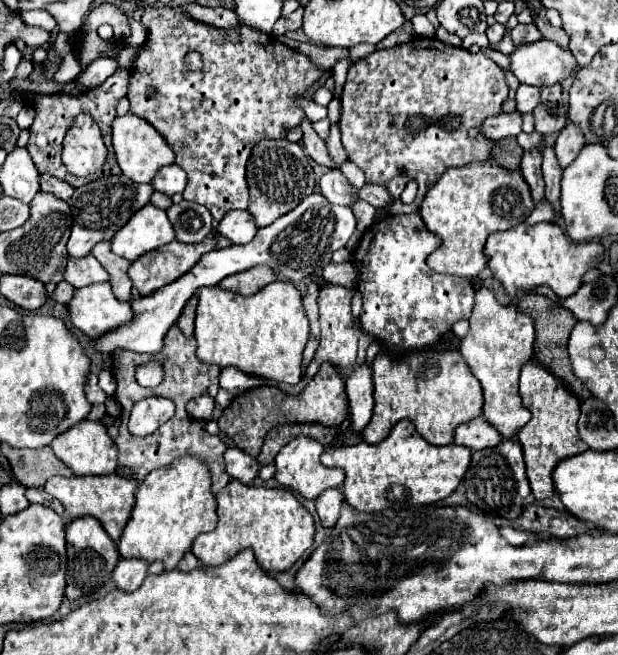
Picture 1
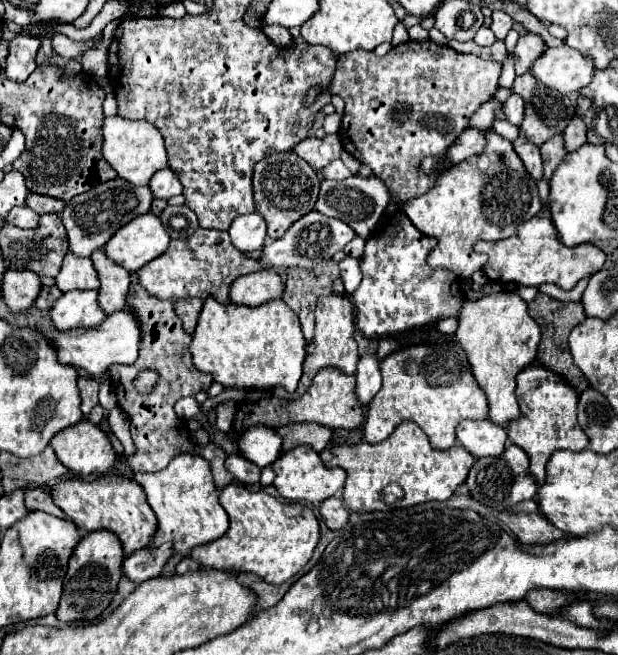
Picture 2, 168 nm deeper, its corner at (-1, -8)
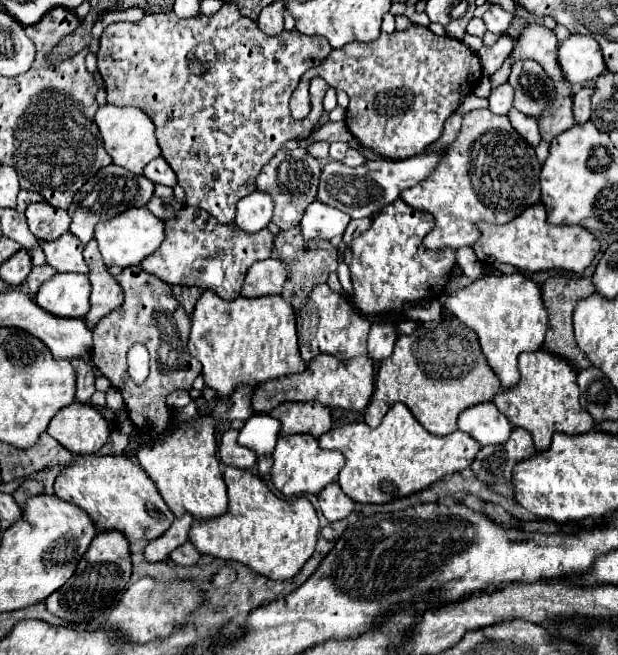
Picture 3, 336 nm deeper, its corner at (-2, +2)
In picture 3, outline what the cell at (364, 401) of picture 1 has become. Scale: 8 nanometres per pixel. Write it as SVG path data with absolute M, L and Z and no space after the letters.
M374 324L368 336L368 354L372 360L388 358L394 350L394 342L398 338L394 324Z

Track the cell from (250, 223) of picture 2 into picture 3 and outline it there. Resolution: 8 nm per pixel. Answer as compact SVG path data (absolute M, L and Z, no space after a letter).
M254 190L250 196L246 196L238 202L234 222L244 232L258 232L268 226L268 222L272 218L272 210L274 210L272 196L266 192Z

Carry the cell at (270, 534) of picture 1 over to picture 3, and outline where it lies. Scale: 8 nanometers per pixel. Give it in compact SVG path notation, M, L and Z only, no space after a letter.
M226 466L224 482L230 498L226 514L210 520L194 520L188 540L202 554L242 562L266 578L294 578L316 548L318 516L314 506L306 498L278 498L252 470Z

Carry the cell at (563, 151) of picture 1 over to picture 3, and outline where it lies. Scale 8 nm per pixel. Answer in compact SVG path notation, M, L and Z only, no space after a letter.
M584 86L574 94L574 118L578 124L584 124L590 120L590 98L592 98L592 88Z

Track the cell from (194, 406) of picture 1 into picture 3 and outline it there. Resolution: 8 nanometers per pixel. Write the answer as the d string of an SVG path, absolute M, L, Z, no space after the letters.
M176 390L166 398L166 402L170 404L170 408L182 408L182 406L186 406L190 402L190 396L188 396L186 390Z

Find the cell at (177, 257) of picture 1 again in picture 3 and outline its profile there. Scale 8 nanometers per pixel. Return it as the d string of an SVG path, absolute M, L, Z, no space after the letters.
M184 206L176 218L170 218L164 222L166 226L166 238L160 244L160 248L150 254L146 260L142 260L142 268L154 276L158 276L162 282L172 286L198 286L202 290L216 292L222 300L234 300L240 296L240 288L244 284L244 276L248 268L258 262L270 258L272 252L272 240L268 228L262 232L242 232L234 222L220 224L210 216L208 212L202 212L202 208L190 208Z

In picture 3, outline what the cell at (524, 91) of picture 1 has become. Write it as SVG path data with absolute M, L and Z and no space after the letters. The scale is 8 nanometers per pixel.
M502 84L490 92L488 110L494 114L508 114L508 110L512 108L512 98L514 98L514 88L510 84Z

